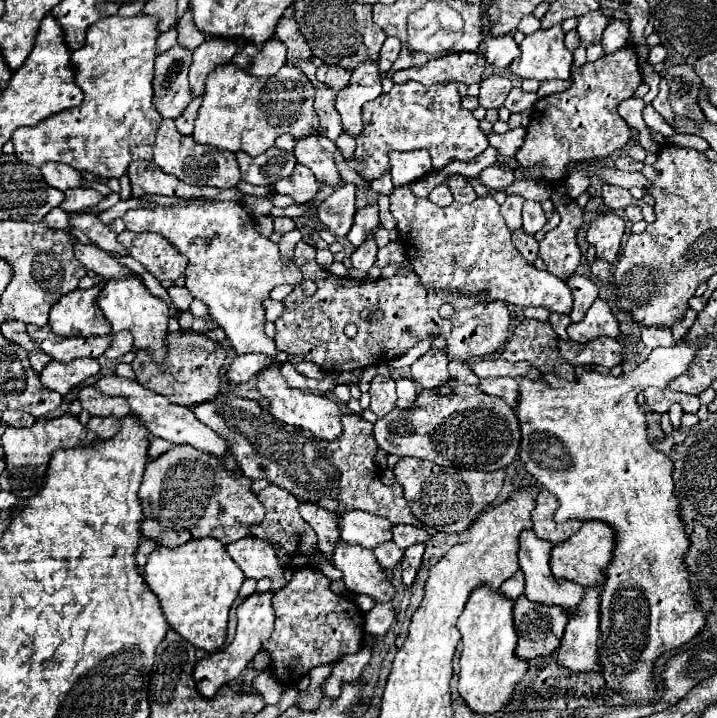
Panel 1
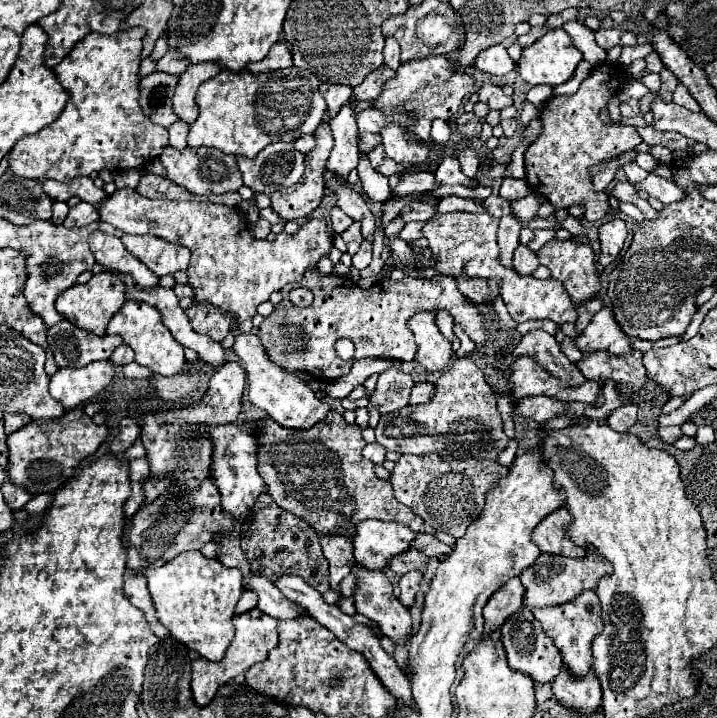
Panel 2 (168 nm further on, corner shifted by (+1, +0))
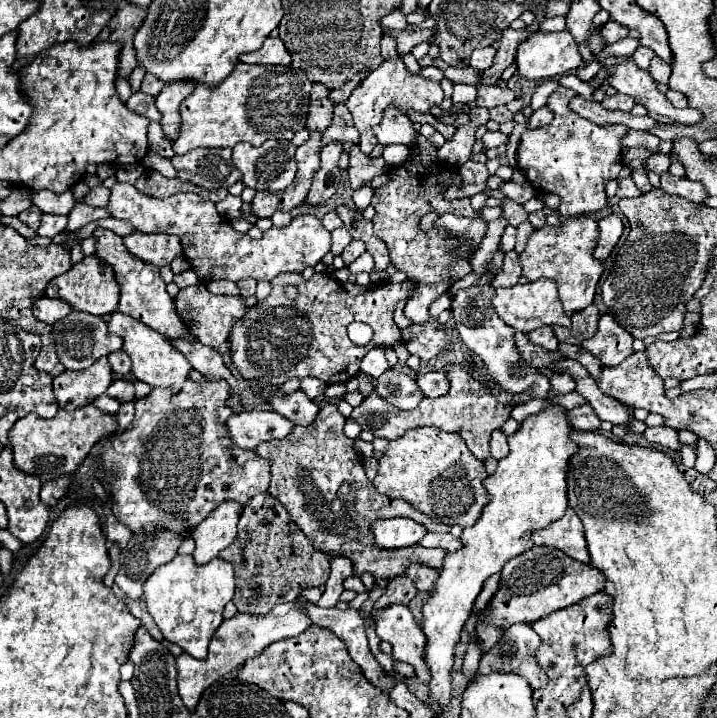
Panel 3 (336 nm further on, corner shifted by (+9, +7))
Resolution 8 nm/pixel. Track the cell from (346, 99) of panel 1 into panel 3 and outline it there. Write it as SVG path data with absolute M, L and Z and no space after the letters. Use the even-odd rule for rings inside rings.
M330 141L322 153L320 153L320 169L312 179L312 187L310 193L306 197L306 203L322 203L326 199L330 199L336 193L338 181L340 181L340 169L338 169L338 161L342 155L342 141Z

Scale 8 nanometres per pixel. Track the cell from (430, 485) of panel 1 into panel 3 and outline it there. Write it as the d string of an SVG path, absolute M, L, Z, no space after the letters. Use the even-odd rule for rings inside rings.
M436 427L410 429L404 437L390 441L388 449L384 451L384 455L378 463L380 463L378 475L372 481L374 487L388 497L398 497L398 499L408 501L418 511L422 511L424 515L432 517L438 523L470 527L470 525L474 525L482 507L488 501L486 489L482 487L482 481L488 477L488 473L484 471L484 463L470 453L466 443L456 433L446 433L446 431L436 429Z

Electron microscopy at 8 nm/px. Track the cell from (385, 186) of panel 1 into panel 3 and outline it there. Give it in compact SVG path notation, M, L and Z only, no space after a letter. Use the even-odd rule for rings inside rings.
M396 57L396 59L388 59L384 61L378 69L374 69L356 89L354 93L348 97L346 101L346 107L348 111L352 113L352 119L354 119L354 125L356 129L360 131L360 149L362 153L370 153L374 147L376 147L376 135L372 133L372 127L376 123L382 121L382 113L390 107L390 105L398 105L398 109L402 109L402 113L430 113L432 107L438 107L442 105L444 101L444 91L440 87L438 81L433 81L422 77L422 75L414 75L406 69L402 57Z

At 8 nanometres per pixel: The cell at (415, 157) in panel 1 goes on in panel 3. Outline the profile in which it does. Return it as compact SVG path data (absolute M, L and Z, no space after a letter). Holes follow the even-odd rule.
M390 107L382 119L382 123L378 123L374 127L374 135L378 137L380 145L392 145L392 143L402 143L412 147L416 141L416 131L412 127L412 121L398 113L394 107Z

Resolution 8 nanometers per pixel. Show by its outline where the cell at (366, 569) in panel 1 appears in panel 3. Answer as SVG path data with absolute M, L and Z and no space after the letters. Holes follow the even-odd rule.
M388 605L378 609L374 613L374 619L378 637L394 647L394 657L398 661L410 663L422 683L428 683L430 673L424 665L426 635L414 621L410 609L406 605Z

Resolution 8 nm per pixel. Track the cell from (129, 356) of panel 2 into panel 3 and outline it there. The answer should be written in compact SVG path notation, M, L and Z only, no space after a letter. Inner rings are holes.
M114 351L114 353L110 353L108 361L110 361L112 371L116 371L116 373L120 373L120 375L124 375L124 373L128 373L128 371L132 369L130 357L128 357L124 351Z

